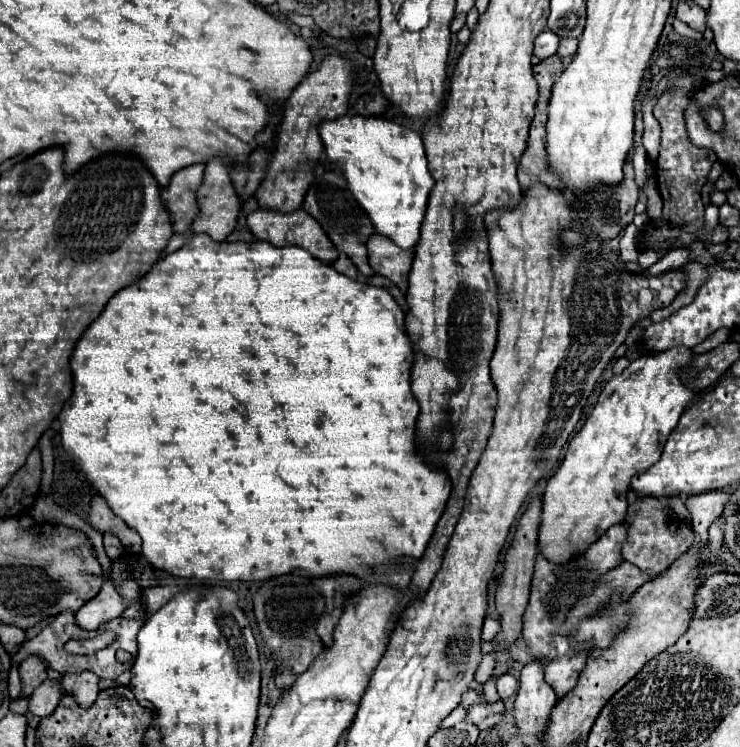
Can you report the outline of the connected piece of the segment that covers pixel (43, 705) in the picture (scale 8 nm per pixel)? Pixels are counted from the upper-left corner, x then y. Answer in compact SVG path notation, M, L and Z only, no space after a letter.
M45 680L31 696L29 702L29 710L39 716L45 718L49 714L53 714L53 710L59 706L61 698L63 698L63 684L59 680Z

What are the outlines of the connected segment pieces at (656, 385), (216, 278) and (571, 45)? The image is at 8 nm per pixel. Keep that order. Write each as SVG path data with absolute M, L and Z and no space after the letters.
M687 348L641 356L623 374L613 376L605 384L597 406L569 442L559 470L545 488L539 550L549 562L569 562L597 542L607 528L625 520L631 478L659 460L669 434L677 426L687 402L695 396L677 376L677 370L689 358L691 352Z
M195 234L191 238L189 244L185 244L183 248L179 248L177 252L165 256L163 260L155 262L153 268L137 280L137 284L127 286L125 290L119 290L117 296L113 296L109 300L109 304L105 306L105 310L101 312L101 316L87 328L87 332L81 336L81 340L75 346L73 358L71 358L71 370L73 370L73 378L75 378L75 388L71 398L65 402L61 414L59 414L59 422L61 422L61 444L69 454L75 454L75 458L79 460L79 466L83 470L85 476L89 476L89 482L97 488L97 492L107 500L109 508L123 518L129 528L137 530L139 536L143 538L143 554L145 558L157 568L157 570L165 570L167 574L175 576L175 578L197 578L199 581L205 581L211 585L226 585L235 581L243 582L260 582L273 576L283 576L294 570L307 570L311 574L323 574L323 576L333 576L333 574L353 574L361 580L367 582L375 582L375 584L387 584L393 586L397 590L407 590L409 582L411 582L411 574L413 570L403 564L403 558L415 558L419 560L429 544L429 538L435 530L437 520L441 518L447 498L451 494L451 482L445 470L433 466L431 462L427 462L427 458L423 458L417 452L417 416L419 416L419 404L417 398L411 392L411 368L413 368L413 346L411 340L405 334L405 314L399 308L399 304L393 300L393 296L385 290L385 288L377 288L365 282L357 282L351 280L343 274L339 274L333 266L317 260L315 256L311 256L305 248L299 246L283 246L283 248L275 248L269 242L215 242L211 240L207 234Z
M565 38L565 40L561 40L561 44L559 44L559 56L573 56L575 52L577 52L577 46L579 46L579 40L577 38Z

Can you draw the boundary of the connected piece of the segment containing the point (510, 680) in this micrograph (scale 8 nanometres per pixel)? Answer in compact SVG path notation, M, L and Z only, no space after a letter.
M503 674L497 678L497 690L499 690L499 696L501 700L513 696L517 692L517 680L513 674Z

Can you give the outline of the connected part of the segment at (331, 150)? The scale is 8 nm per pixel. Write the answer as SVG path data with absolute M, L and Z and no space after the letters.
M341 116L321 122L319 134L325 144L327 160L343 166L351 194L361 202L377 232L391 238L403 250L415 248L429 192L435 184L427 168L421 136L391 120L365 116Z

